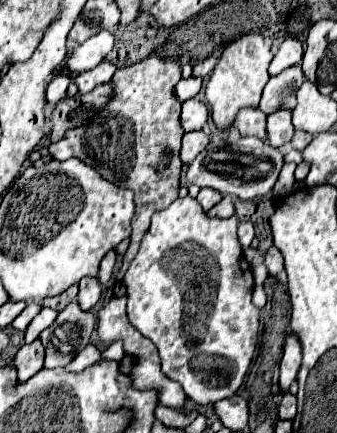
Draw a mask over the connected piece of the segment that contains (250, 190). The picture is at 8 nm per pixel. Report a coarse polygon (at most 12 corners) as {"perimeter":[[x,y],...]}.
{"perimeter":[[206,147],[186,179],[250,201],[268,195],[284,155]]}

